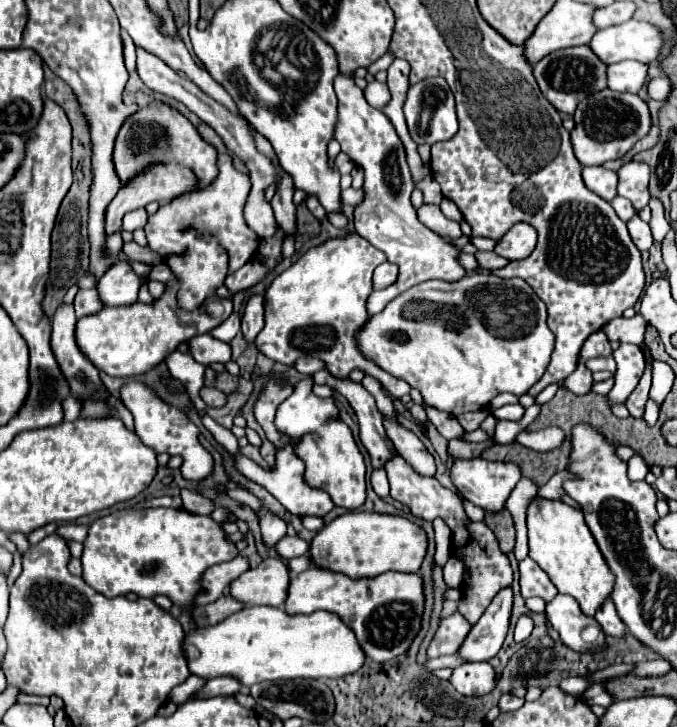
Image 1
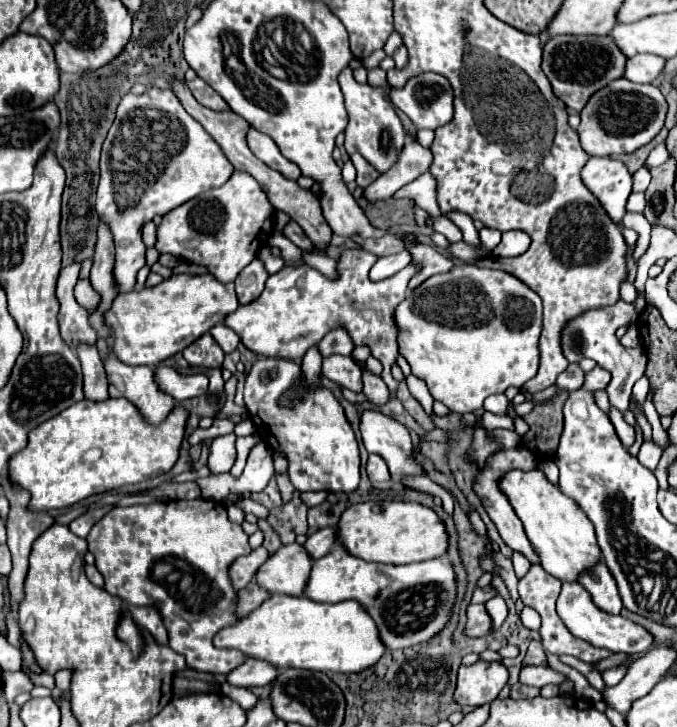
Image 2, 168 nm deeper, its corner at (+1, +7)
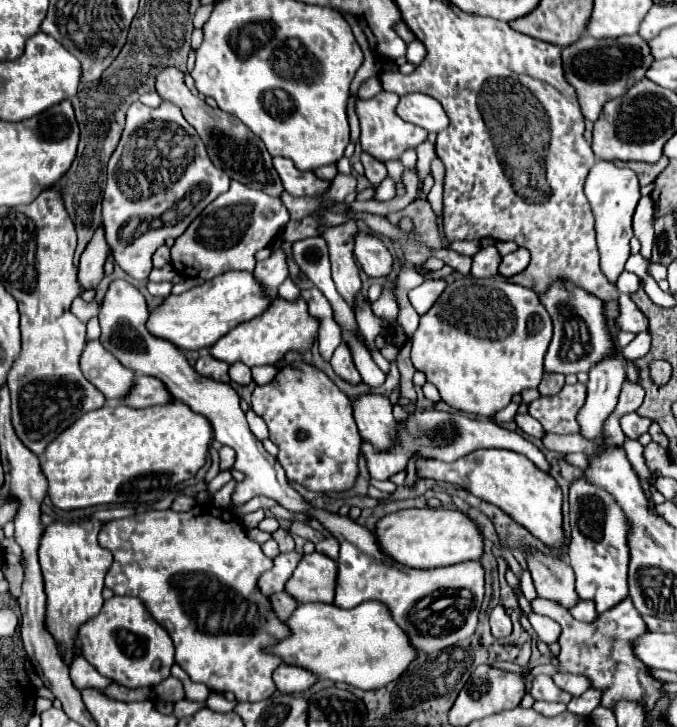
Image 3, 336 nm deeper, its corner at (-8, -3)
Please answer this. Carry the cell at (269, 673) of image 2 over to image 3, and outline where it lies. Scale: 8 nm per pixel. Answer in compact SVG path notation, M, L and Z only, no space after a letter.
M282 664L282 666L278 666L276 672L274 672L276 688L278 688L278 692L284 692L284 694L304 692L304 690L308 690L310 686L314 686L316 680L318 680L318 678L316 678L310 670L302 670L300 666Z

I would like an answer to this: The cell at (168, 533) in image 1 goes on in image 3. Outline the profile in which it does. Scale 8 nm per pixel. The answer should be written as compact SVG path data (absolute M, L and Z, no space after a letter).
M196 504L192 510L188 512L174 512L174 510L146 510L140 512L136 516L130 518L120 518L120 520L112 520L108 524L102 526L100 536L98 536L100 544L104 548L108 548L114 554L114 562L110 566L110 570L106 572L106 588L110 588L114 594L118 596L136 596L140 598L148 612L154 616L154 620L158 624L164 626L164 630L170 634L170 638L174 640L174 648L176 648L176 664L194 680L194 682L202 682L206 684L210 690L216 692L234 692L238 702L258 702L264 698L270 698L276 692L276 684L272 682L272 672L276 670L276 666L280 666L280 658L276 658L276 654L270 654L268 648L272 648L276 642L280 642L282 638L288 636L288 626L286 622L282 622L280 618L276 618L276 612L272 610L272 604L268 602L268 596L264 596L258 588L258 578L272 568L272 560L268 556L264 556L264 552L260 550L260 544L256 544L254 540L250 540L246 536L244 526L240 524L240 520L230 514L228 510L222 510L222 516L214 516L212 514L212 506L210 504Z

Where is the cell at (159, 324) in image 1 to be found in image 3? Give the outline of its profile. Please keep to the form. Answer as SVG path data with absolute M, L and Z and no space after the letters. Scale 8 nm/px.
M228 272L180 296L170 294L164 304L150 312L148 330L158 338L174 342L180 350L202 350L210 348L218 338L228 334L228 330L232 330L240 322L256 318L258 314L268 310L270 304L272 298L266 294L264 286L254 278L252 272Z

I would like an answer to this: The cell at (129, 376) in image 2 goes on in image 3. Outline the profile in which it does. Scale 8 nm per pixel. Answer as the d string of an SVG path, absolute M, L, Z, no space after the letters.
M88 340L80 356L80 370L106 398L122 398L134 384L134 372L124 368L98 340Z

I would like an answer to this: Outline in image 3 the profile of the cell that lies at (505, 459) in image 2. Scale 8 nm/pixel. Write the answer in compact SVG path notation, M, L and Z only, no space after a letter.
M530 552L528 570L540 598L556 602L566 610L578 602L578 594L574 590L574 572L566 562L550 558L542 552Z

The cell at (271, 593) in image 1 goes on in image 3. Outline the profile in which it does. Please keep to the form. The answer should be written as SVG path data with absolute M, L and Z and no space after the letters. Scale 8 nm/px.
M306 554L292 578L286 582L286 592L298 602L334 602L338 566L324 554Z

